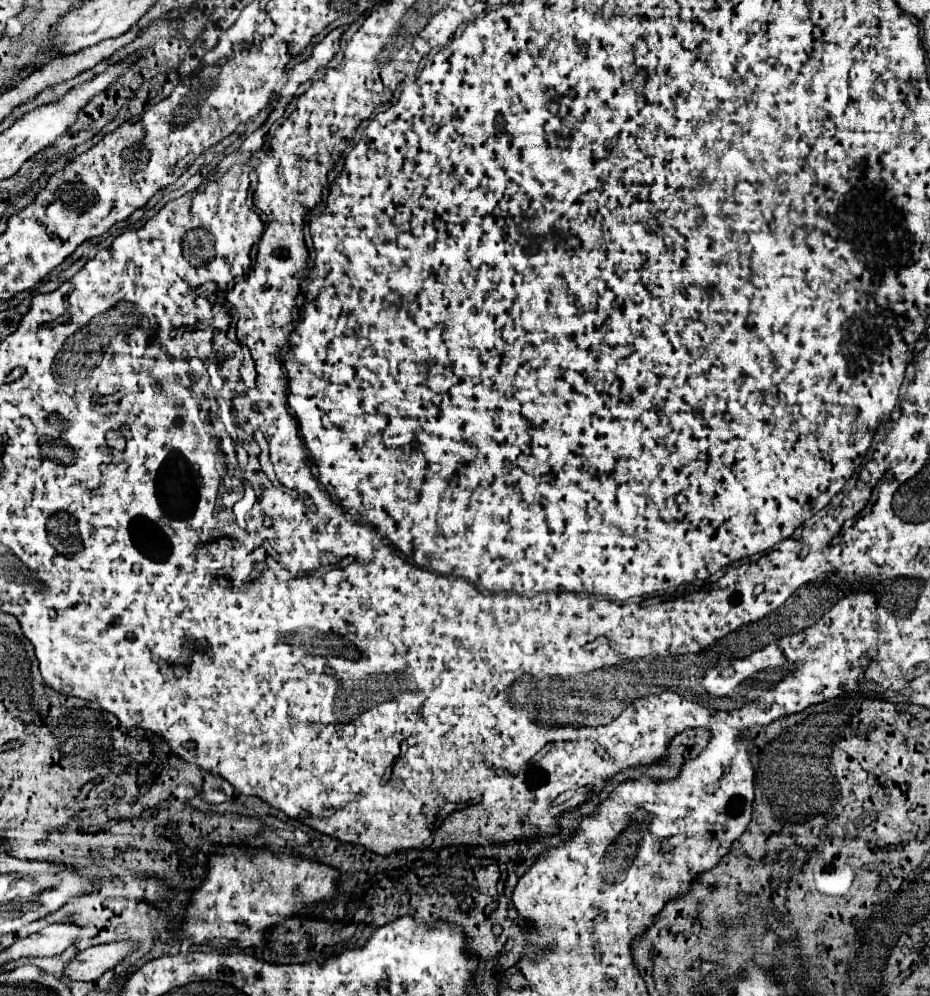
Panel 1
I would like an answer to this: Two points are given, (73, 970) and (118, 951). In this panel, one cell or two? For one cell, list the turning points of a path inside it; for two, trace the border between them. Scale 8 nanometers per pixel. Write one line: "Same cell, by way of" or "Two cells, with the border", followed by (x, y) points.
Same cell, by way of (95, 962)

